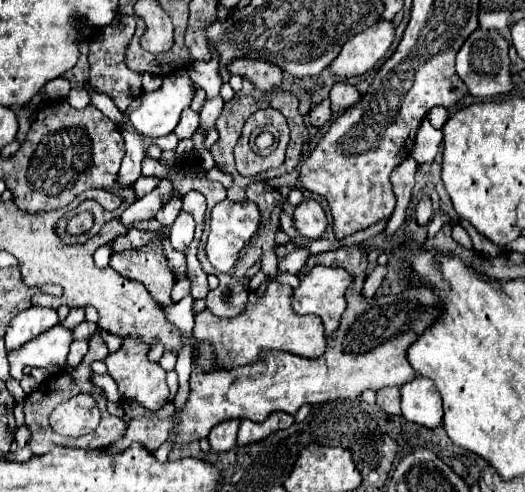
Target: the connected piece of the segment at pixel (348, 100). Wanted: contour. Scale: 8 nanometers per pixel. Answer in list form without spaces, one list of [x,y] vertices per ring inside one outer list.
[[[335,83],[331,89],[331,109],[333,113],[341,113],[359,101],[359,91],[349,83]]]

